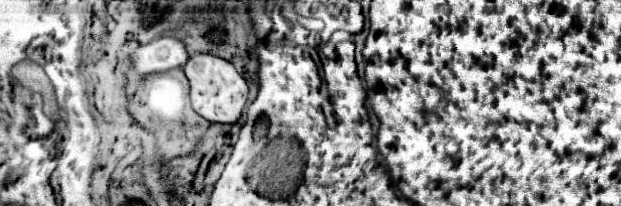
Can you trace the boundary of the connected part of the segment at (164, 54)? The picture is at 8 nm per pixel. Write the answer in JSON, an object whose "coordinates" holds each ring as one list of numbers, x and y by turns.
{"coordinates":[[156,39,144,47,138,47,130,55,130,67,140,77,146,77,154,71,160,73,182,67,186,65,186,61,188,61,186,47,178,39]]}

